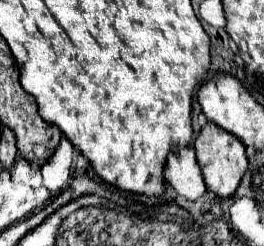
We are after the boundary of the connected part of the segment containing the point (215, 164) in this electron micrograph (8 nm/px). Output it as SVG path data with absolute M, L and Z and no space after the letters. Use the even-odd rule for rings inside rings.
M207 123L201 129L199 137L195 139L195 153L197 153L197 163L201 167L207 191L215 193L217 197L225 197L225 199L231 197L237 191L243 173L247 171L245 145L235 135L231 135L229 131L217 127L215 123Z

